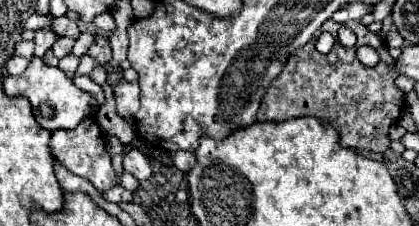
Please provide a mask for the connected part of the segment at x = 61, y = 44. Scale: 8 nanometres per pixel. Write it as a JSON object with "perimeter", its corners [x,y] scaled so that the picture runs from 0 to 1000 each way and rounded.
{"perimeter":[[[158,159],[141,168],[124,204],[124,226],[138,261],[169,239],[179,177]]]}

